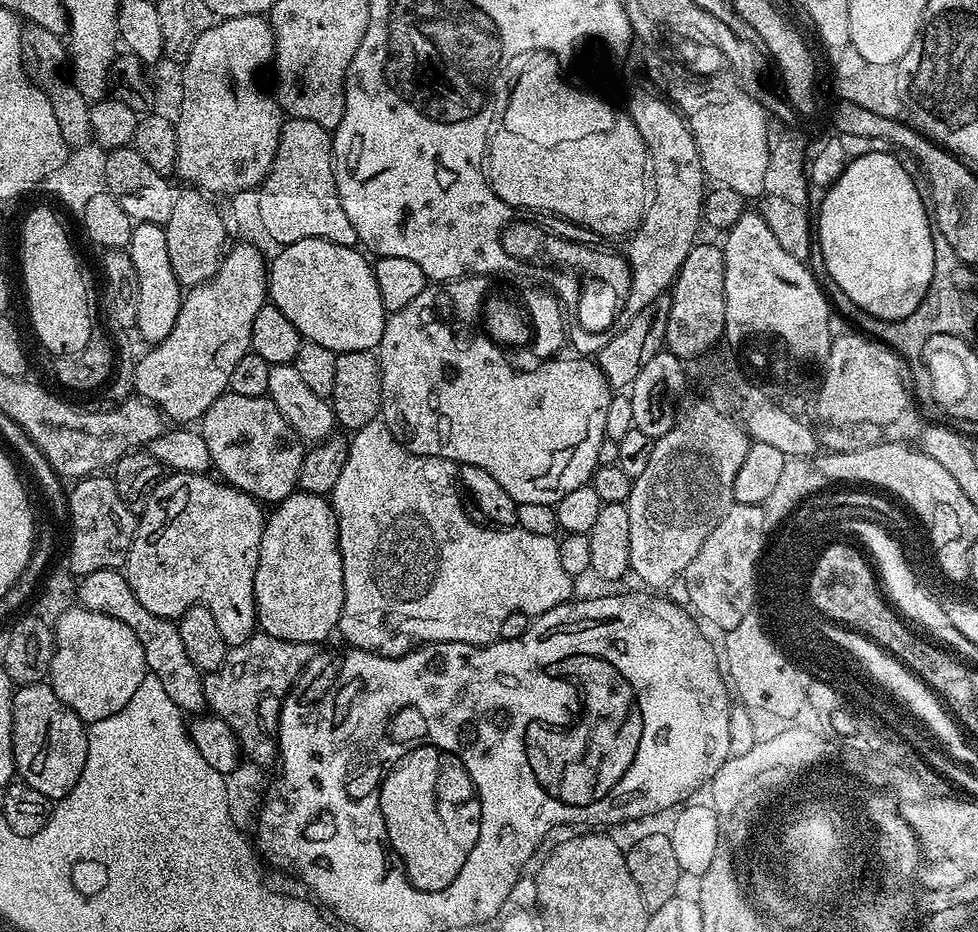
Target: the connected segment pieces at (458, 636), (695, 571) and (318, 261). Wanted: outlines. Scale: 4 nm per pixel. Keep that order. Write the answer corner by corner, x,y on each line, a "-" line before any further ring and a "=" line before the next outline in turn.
383,419
372,420
358,431
351,433
348,440
346,466
342,466
342,475
338,477
338,486
330,494
330,503
336,512
338,526
338,546
342,554
342,582
344,583
344,605
338,625
339,635
349,640
352,648
361,648
367,652
378,652
382,656
402,656
412,651
414,646
441,644
442,642
466,642
467,644
492,644
500,639
500,624
506,614
521,612
529,618
541,616
546,610
564,604
573,599
572,584
574,578
566,574
562,562
558,559
558,543
553,537
542,534
526,534
518,527
497,528
475,524
464,509
462,489
458,483
458,468
451,460
437,456
419,456
403,448
394,434
384,425
=
733,503
714,530
710,530
706,542
702,542
702,550
694,554
694,562
686,566
682,583
688,595
687,603
695,614
715,621
717,631
727,632
735,628
753,611
752,603
758,600
758,565
766,549
764,518
765,509
759,504
=
306,238
305,240
294,242
293,244
285,244
270,260
268,270
268,300
278,310
282,310
282,314
286,314
286,318
290,318
290,322
294,322
294,326
300,331
300,335
304,340
313,340
322,346
333,348
337,354
349,352
350,350
375,349
382,338
386,313
382,306
382,294
378,294
378,282
374,278
374,267
370,263
370,260
368,264
368,260
363,254
365,255
363,251
357,250
356,248
338,246
334,242
323,240
322,238

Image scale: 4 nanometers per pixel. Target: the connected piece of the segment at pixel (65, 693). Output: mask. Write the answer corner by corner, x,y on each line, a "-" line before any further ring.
71,606
54,620
54,635
56,647
52,654
52,670
50,683
54,694
78,718
85,722
110,718
110,714
118,714
130,698
134,698
134,690
142,686
142,678
149,675
146,654
142,654
142,642
138,642
138,634
126,626
126,622
119,622
109,615
98,614
96,611
88,611
79,606

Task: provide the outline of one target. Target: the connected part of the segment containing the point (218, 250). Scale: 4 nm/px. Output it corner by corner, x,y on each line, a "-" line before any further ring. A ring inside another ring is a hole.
184,190
176,197
170,222
164,225
166,250
170,250
170,266
174,266
174,276
181,289
187,290
205,284
218,269
226,251
226,235
223,215
216,213
209,197
199,190

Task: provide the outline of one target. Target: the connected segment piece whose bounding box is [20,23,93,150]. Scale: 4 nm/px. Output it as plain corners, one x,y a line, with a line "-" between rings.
25,23
20,30
20,45
24,51
24,66
28,75
46,94
50,102
50,110
54,110
54,118
58,118
58,130
62,130
62,138
69,149
89,147
93,139
89,114
90,102
72,85
70,79
70,53
65,41
59,36
50,34
50,30
42,30
42,26

